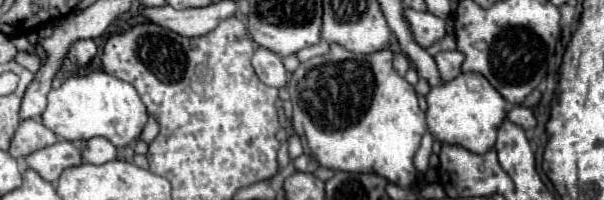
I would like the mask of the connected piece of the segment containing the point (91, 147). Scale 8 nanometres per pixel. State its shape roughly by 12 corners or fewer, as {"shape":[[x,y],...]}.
{"shape":[[105,137],[85,141],[85,163],[101,165],[117,157],[117,149]]}

